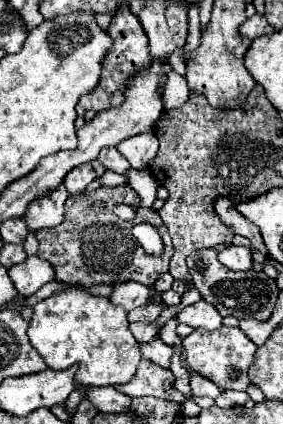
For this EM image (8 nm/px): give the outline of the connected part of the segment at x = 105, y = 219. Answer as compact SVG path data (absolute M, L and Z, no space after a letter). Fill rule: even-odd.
M130 185L98 187L94 193L82 193L76 197L68 197L66 209L64 209L64 221L50 229L38 229L34 235L40 241L38 257L46 259L54 265L56 279L64 281L64 283L72 283L72 285L84 285L84 287L100 285L100 283L112 285L112 283L124 283L124 281L138 281L144 285L154 285L156 279L168 271L168 261L174 253L172 241L168 237L168 231L166 231L158 211L140 207L140 197ZM96 201L104 201L106 211L102 211L102 213L90 211L90 205ZM120 203L138 207L136 217L132 221L124 221L124 219L116 217L114 207ZM136 223L150 223L158 229L158 233L166 245L162 255L158 255L158 257L146 255L142 245L130 233Z

